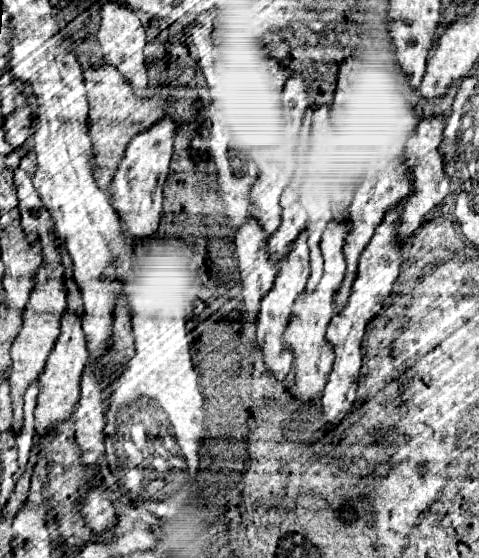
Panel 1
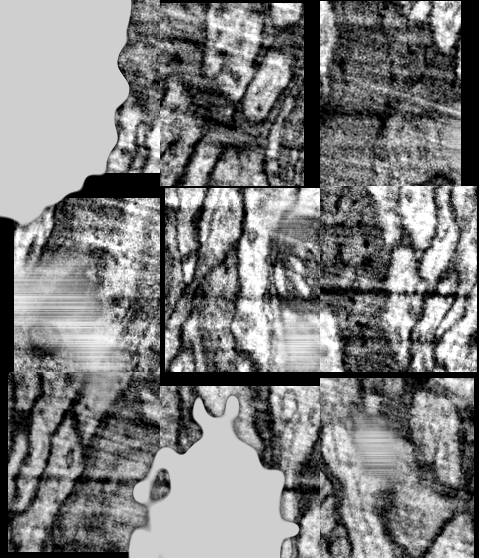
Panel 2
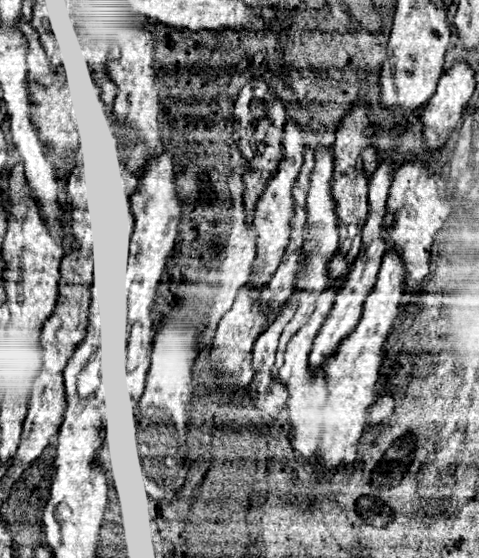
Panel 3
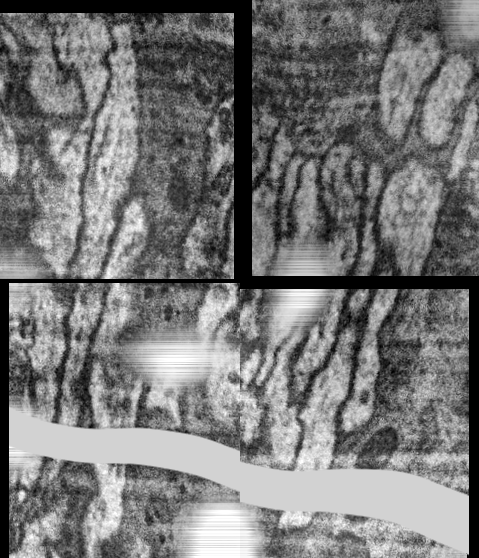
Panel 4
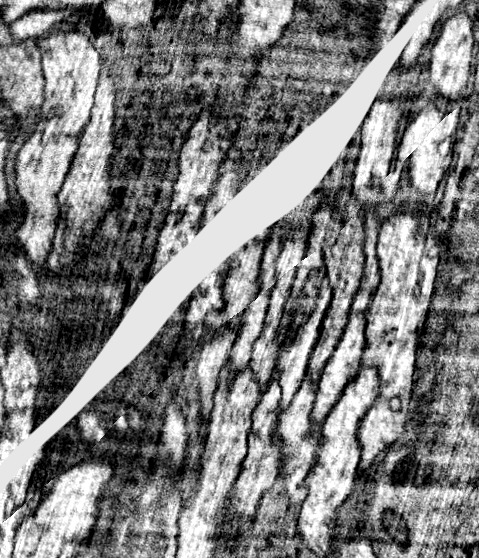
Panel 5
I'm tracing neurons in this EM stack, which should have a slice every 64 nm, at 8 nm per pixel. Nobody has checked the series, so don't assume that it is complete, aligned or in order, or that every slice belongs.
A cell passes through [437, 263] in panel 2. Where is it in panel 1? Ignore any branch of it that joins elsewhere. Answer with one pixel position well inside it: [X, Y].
[294, 218]

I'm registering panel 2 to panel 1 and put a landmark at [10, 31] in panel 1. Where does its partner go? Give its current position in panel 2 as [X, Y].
[324, 409]

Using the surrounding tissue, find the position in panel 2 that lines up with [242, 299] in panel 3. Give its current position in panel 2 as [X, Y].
[389, 300]

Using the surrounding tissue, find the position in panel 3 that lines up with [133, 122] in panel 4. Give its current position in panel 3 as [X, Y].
[149, 130]

